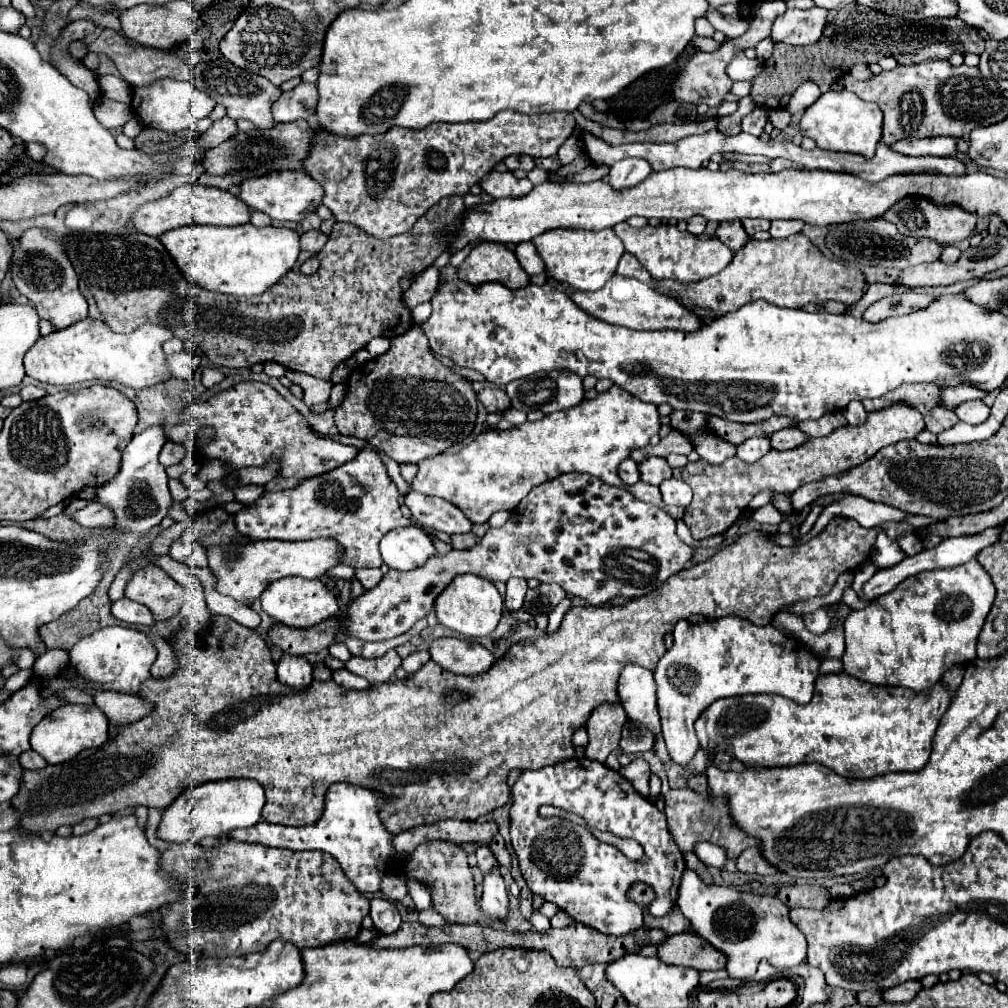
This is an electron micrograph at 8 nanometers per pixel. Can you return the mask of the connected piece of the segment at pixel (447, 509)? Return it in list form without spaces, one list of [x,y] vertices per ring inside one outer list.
[[[408,490],[404,494],[404,504],[410,508],[412,518],[432,526],[446,534],[466,534],[472,528],[472,522],[460,512],[454,504],[436,498],[436,496],[424,496],[420,492]]]

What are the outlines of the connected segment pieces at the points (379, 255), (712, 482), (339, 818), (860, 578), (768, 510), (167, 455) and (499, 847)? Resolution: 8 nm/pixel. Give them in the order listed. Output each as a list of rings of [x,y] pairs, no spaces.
[[[460,194],[442,198],[422,218],[418,218],[412,230],[390,238],[388,242],[380,242],[378,238],[364,234],[364,230],[358,226],[336,222],[324,250],[318,254],[320,268],[312,276],[304,276],[292,270],[284,276],[282,282],[256,298],[236,298],[198,288],[184,278],[162,242],[146,234],[70,234],[64,236],[64,246],[68,258],[74,264],[74,270],[82,274],[82,280],[92,292],[104,324],[112,332],[132,332],[146,322],[164,324],[176,338],[192,340],[216,366],[242,368],[276,360],[284,368],[304,372],[320,380],[330,380],[334,368],[342,360],[348,360],[352,354],[362,350],[372,338],[394,338],[412,328],[412,312],[402,302],[402,288],[398,280],[404,276],[416,276],[442,254],[444,246],[438,238],[438,232],[444,226],[454,226],[462,210],[464,198]]]
[[[888,406],[888,410],[876,410],[868,414],[866,422],[862,424],[846,424],[836,428],[832,434],[814,438],[804,442],[792,450],[770,450],[764,458],[754,464],[746,464],[740,458],[732,456],[720,466],[712,466],[702,458],[698,462],[688,462],[684,468],[672,470],[674,478],[684,480],[692,492],[694,500],[684,516],[686,526],[692,532],[694,540],[704,540],[714,534],[724,534],[746,510],[750,500],[764,488],[772,488],[774,494],[778,492],[794,492],[798,486],[806,482],[814,482],[826,478],[830,474],[840,474],[848,468],[854,468],[868,458],[872,458],[880,448],[896,444],[900,440],[910,440],[918,432],[924,430],[924,416],[912,406]]]
[[[338,782],[338,784],[332,784],[328,788],[324,814],[312,826],[294,828],[294,826],[268,824],[268,822],[260,820],[256,826],[244,828],[244,830],[232,830],[232,834],[226,834],[224,838],[236,840],[236,842],[290,848],[290,850],[322,850],[322,852],[328,852],[340,862],[344,874],[356,886],[356,890],[360,890],[360,894],[380,892],[382,870],[390,872],[390,868],[392,868],[394,874],[398,874],[398,872],[404,874],[408,894],[412,896],[416,908],[426,910],[426,908],[430,908],[428,884],[420,882],[420,880],[414,880],[412,876],[406,876],[406,872],[404,872],[406,862],[396,860],[396,852],[394,852],[396,848],[392,846],[394,834],[388,832],[388,828],[384,826],[384,822],[380,818],[380,810],[386,804],[392,804],[392,798],[378,792],[378,790],[368,790],[368,788],[362,788],[362,786],[352,786],[352,784],[346,784],[346,782]]]
[[[864,562],[864,564],[856,570],[856,578],[854,578],[852,588],[854,588],[854,590],[860,590],[860,588],[864,586],[864,582],[870,580],[874,574],[876,574],[876,566],[874,566],[872,562]]]
[[[766,504],[762,508],[756,508],[756,510],[746,510],[744,518],[740,518],[736,524],[742,526],[746,522],[758,522],[758,524],[780,524],[780,518],[782,514],[772,506],[772,504]]]
[[[166,442],[162,452],[160,452],[160,464],[162,466],[174,466],[178,462],[182,462],[186,456],[186,448],[182,444],[174,444],[174,442]]]
[[[496,834],[493,837],[491,844],[489,846],[495,858],[497,859],[498,863],[501,866],[510,868],[512,860],[509,851],[505,847],[505,841],[503,837],[499,834]]]

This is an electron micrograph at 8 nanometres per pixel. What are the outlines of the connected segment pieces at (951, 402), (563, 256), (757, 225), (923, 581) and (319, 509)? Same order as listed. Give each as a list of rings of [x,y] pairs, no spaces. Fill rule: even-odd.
[[[958,384],[958,386],[948,386],[942,392],[942,406],[944,408],[954,408],[958,404],[962,404],[964,400],[982,400],[986,398],[986,392],[976,388],[976,386],[966,386],[966,384]]]
[[[604,228],[598,232],[548,230],[548,234],[540,234],[540,238],[534,238],[532,242],[546,262],[548,276],[576,290],[600,290],[614,276],[616,266],[624,254],[624,246],[612,228]]]
[[[746,218],[744,222],[744,230],[752,236],[754,232],[758,232],[758,230],[768,230],[770,228],[770,222],[768,220],[750,220],[750,218]]]
[[[976,560],[906,578],[896,590],[846,618],[844,672],[874,686],[904,686],[914,692],[930,690],[954,664],[976,658],[976,638],[994,594],[992,580]]]
[[[364,448],[336,470],[314,476],[296,488],[266,492],[248,510],[236,514],[236,530],[252,540],[312,540],[330,536],[344,548],[342,564],[352,568],[380,568],[378,542],[394,528],[412,524],[400,512],[400,494],[378,452]]]

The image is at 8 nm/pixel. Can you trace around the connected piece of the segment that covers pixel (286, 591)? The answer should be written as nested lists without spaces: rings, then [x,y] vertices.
[[[280,578],[272,582],[268,590],[264,590],[262,594],[262,610],[280,624],[292,628],[316,626],[322,620],[340,614],[338,598],[320,580],[304,580],[304,578]]]

